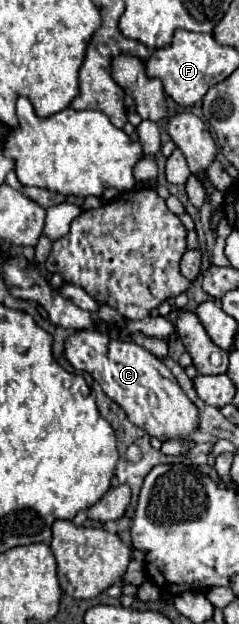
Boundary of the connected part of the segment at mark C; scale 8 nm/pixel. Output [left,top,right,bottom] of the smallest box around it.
[64,330,198,440]

